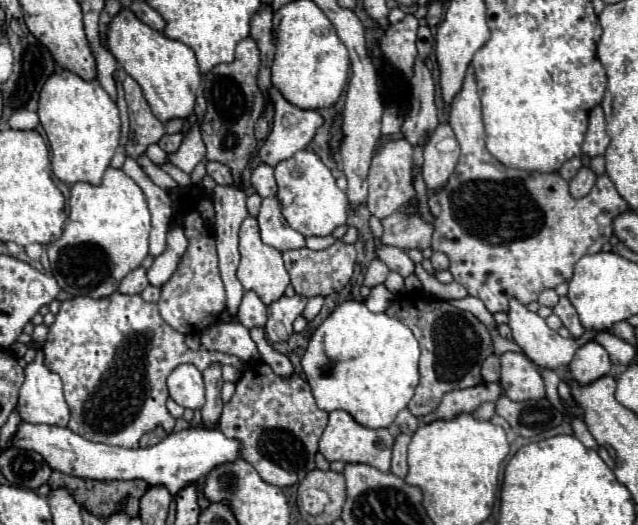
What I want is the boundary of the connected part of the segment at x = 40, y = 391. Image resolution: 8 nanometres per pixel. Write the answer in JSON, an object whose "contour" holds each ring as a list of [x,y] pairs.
{"contour":[[[40,350],[36,352],[36,360],[24,370],[18,414],[30,424],[68,424],[70,410],[62,394],[62,382],[58,374],[46,370],[44,354]]]}

